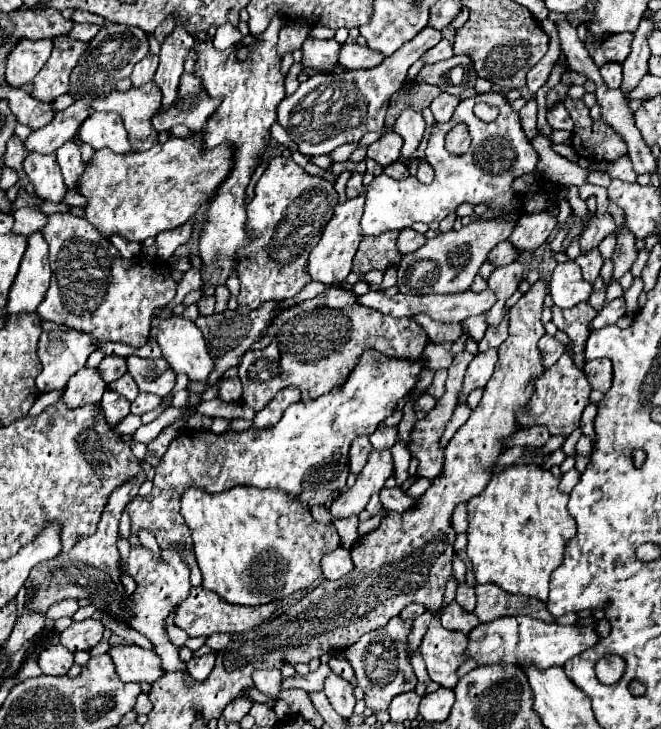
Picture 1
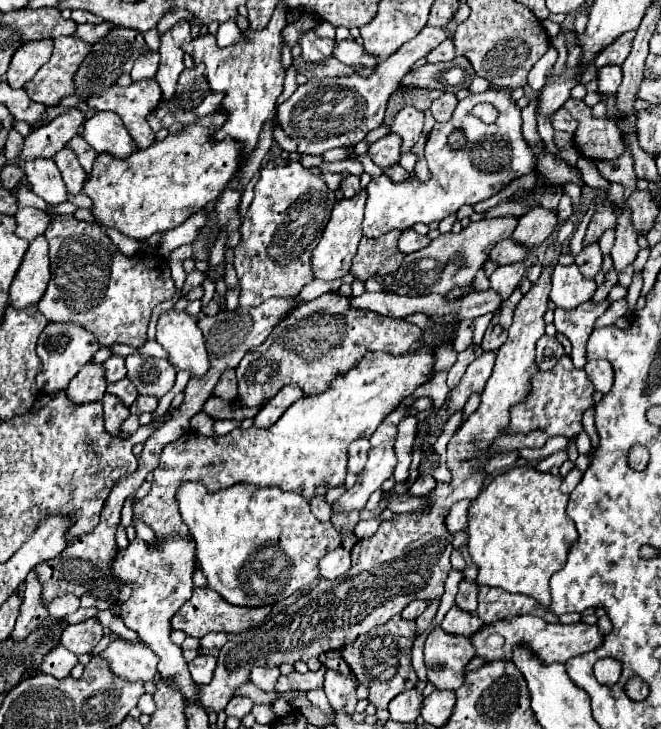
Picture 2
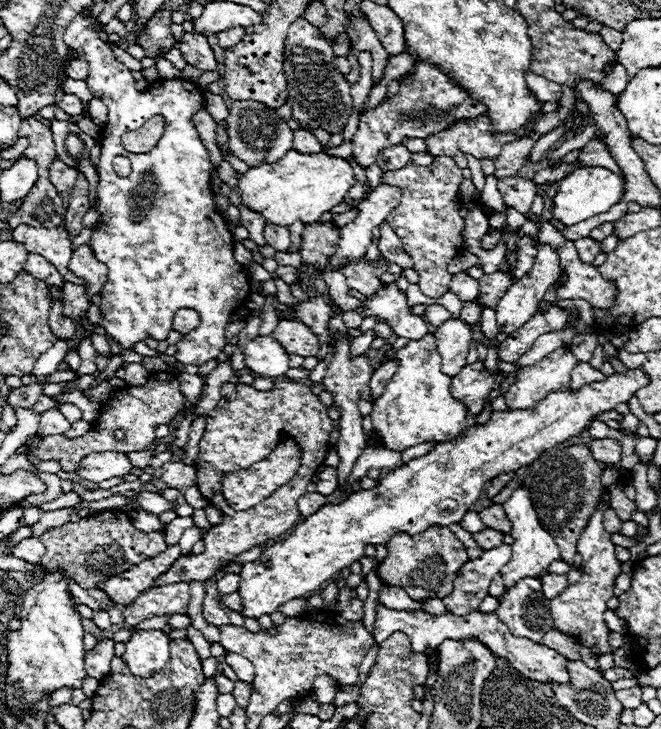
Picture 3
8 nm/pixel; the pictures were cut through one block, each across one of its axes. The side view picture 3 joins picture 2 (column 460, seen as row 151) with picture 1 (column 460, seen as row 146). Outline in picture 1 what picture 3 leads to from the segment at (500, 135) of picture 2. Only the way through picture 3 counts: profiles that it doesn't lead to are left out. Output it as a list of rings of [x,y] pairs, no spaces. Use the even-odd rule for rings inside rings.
[[[486,92],[476,94],[472,98],[466,98],[458,104],[454,110],[454,116],[446,124],[436,124],[432,128],[432,134],[428,138],[426,146],[426,160],[434,168],[434,180],[430,184],[420,184],[418,178],[408,176],[406,180],[390,180],[390,176],[380,174],[366,186],[366,210],[362,216],[362,230],[366,236],[380,236],[386,230],[404,230],[410,228],[414,222],[434,222],[444,220],[448,214],[456,212],[456,208],[464,202],[468,204],[490,204],[490,208],[506,208],[514,206],[518,212],[508,214],[514,220],[520,218],[520,196],[512,190],[514,178],[522,174],[530,174],[536,170],[538,154],[524,136],[520,124],[518,112],[510,106],[506,94],[502,92]],[[478,102],[492,104],[500,110],[498,118],[492,124],[480,122],[480,118],[474,116],[472,108]],[[456,124],[466,124],[472,146],[466,154],[454,156],[444,148],[444,138]]]

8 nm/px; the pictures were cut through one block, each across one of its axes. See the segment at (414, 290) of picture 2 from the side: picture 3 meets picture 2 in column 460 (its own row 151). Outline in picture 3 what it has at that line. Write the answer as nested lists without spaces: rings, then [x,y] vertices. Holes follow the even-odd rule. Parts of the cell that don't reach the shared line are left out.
[[[246,100],[246,102],[234,102],[228,108],[228,146],[236,158],[240,158],[248,166],[258,166],[264,162],[276,162],[280,160],[288,150],[292,150],[292,130],[284,120],[278,118],[278,114],[270,108],[266,108],[260,102]]]

